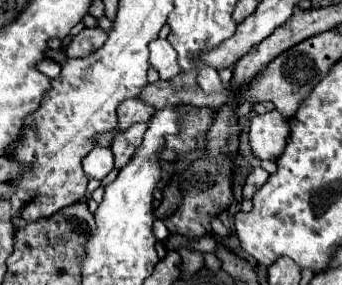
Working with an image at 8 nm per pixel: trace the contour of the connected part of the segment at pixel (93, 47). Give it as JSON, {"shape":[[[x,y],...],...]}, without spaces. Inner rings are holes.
{"shape":[[[101,27],[83,29],[79,35],[73,37],[73,41],[67,47],[67,53],[69,57],[87,57],[89,53],[97,51],[105,41],[107,41],[107,33]]]}

